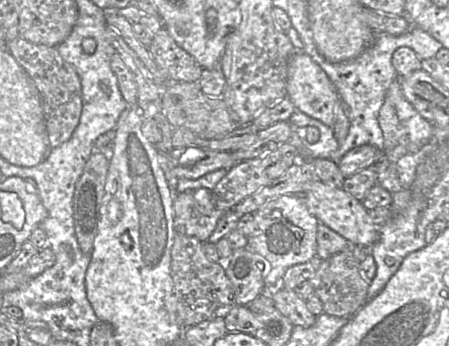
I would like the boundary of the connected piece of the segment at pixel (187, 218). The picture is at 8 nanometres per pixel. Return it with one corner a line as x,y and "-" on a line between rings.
185,191
175,195
173,201
174,229
176,233
207,242
226,211
215,207
210,215
202,214
194,201
193,192

